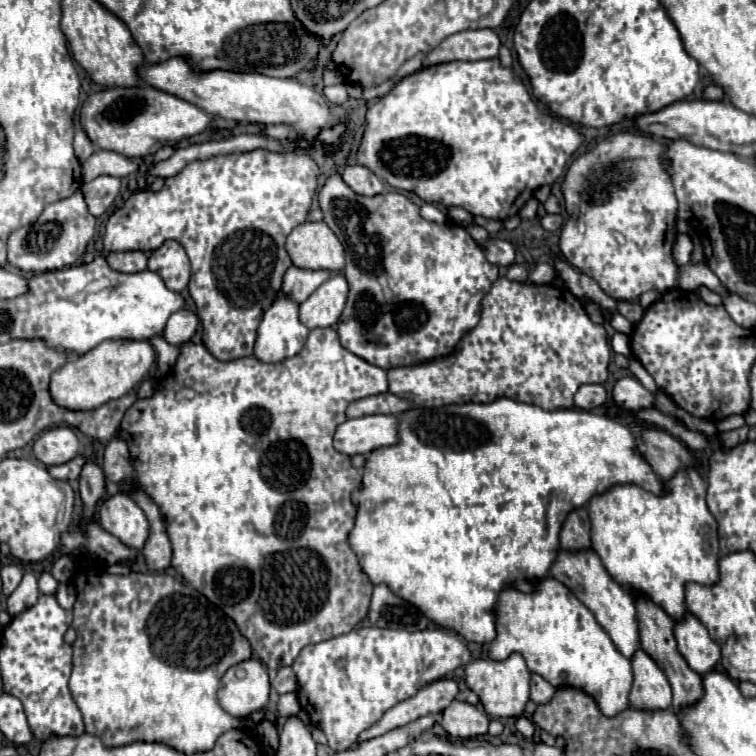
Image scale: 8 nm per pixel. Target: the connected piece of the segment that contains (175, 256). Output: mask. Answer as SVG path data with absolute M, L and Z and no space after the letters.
M166 240L148 258L148 270L162 276L172 292L182 292L190 280L190 262L186 250L176 240Z

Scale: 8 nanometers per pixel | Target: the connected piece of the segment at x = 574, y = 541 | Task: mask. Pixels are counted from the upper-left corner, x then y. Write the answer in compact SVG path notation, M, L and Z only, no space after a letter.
M586 506L574 508L562 528L560 528L560 546L564 550L584 550L590 548L590 518Z

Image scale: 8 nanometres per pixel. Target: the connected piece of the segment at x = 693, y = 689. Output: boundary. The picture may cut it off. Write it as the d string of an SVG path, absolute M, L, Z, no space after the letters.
M636 596L634 598L634 606L636 606L636 620L638 620L638 634L640 634L640 646L644 652L650 654L650 658L656 660L656 664L664 670L670 686L672 686L672 708L678 714L682 706L686 704L694 704L700 696L702 696L702 678L700 674L696 674L694 670L690 670L690 666L684 662L682 654L676 650L676 640L672 634L672 626L674 620L658 606L654 604L650 598L646 596Z

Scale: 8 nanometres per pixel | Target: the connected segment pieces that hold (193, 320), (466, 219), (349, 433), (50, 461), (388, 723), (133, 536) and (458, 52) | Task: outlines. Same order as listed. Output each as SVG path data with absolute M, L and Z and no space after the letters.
M178 310L168 318L162 336L168 344L184 344L194 336L198 324L200 324L200 320L194 312Z
M452 207L448 209L449 219L457 225L467 226L473 223L473 215L461 207Z
M362 416L346 420L334 432L334 448L342 454L370 454L376 448L392 446L398 442L398 418L396 416Z
M56 426L50 428L38 438L32 446L34 456L44 464L44 466L56 466L72 460L80 452L80 442L72 428L68 426Z
M436 680L428 686L424 686L424 690L414 694L412 698L390 708L378 722L374 722L370 728L360 732L356 742L362 744L366 740L382 736L394 728L406 726L408 722L412 722L420 716L442 712L452 704L456 694L458 694L458 684L454 680Z
M114 494L106 498L100 506L98 522L128 548L142 550L148 540L148 520L128 494Z
M468 29L448 36L436 50L432 50L424 66L434 66L454 60L488 60L496 58L500 50L500 40L493 29Z

